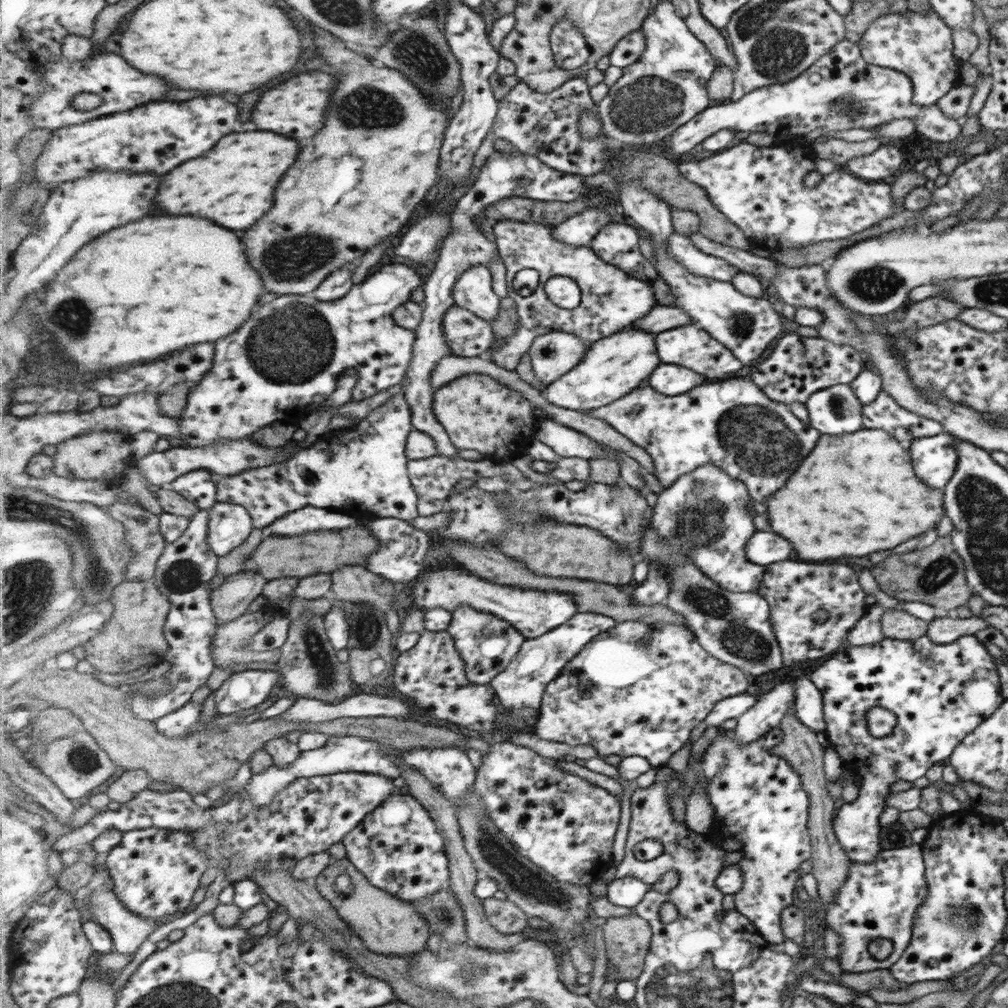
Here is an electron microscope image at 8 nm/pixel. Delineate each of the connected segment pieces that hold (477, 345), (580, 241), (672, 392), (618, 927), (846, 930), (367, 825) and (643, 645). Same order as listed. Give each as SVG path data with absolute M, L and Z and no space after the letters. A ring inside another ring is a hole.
M457 304L445 315L444 335L454 354L462 357L487 354L497 339L491 322Z
M590 208L561 224L552 225L552 234L573 246L590 246L597 233L612 222L613 214L609 210Z
M661 364L646 384L660 391L662 395L677 396L705 382L708 381L697 372L677 365Z
M636 913L611 918L605 924L603 937L606 957L620 970L620 978L636 982L653 946L654 932L649 922Z
M919 843L882 850L875 861L867 864L853 862L837 900L832 905L827 904L827 908L822 908L820 912L822 927L837 930L836 933L840 934L841 954L838 961L842 972L888 969L900 960L911 938L917 910L925 904L925 898L929 898L929 886ZM875 938L886 938L891 942L892 951L885 960L875 960L866 952L866 946Z
M393 794L344 838L348 859L373 886L410 903L449 887L452 871L436 819L413 795Z
M628 620L615 626L613 630L596 636L568 665L561 673L561 677L551 682L545 691L544 701L540 710L536 724L536 736L553 742L565 742L572 748L579 744L590 744L597 749L599 756L611 756L617 754L622 759L629 756L642 756L646 758L653 767L664 766L665 760L675 752L679 751L681 744L689 738L689 732L699 724L699 720L707 717L714 708L716 702L723 701L737 694L741 694L747 688L747 678L741 674L736 666L729 663L717 664L717 659L713 658L700 643L696 641L695 635L687 627L676 623L662 624L661 626L652 626L649 621Z

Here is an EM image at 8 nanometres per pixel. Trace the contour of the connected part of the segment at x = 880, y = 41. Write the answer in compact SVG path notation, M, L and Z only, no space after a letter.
M932 8L924 13L887 13L868 25L859 41L860 54L874 66L900 71L912 81L912 102L935 105L959 80L959 63L952 54L951 28Z

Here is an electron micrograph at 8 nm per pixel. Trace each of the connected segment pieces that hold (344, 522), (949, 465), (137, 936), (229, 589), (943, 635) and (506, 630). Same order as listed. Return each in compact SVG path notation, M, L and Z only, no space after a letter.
M305 507L287 517L280 518L268 528L265 536L297 536L316 530L341 530L356 526L359 523L353 516L337 513L330 509Z
M941 432L936 436L910 440L907 445L913 470L927 486L943 490L953 478L959 453L956 438Z
M103 884L93 890L88 907L91 920L101 924L111 933L115 951L129 956L134 956L149 934L153 934L157 928L168 922L149 921L131 913L116 893L109 892Z
M249 570L226 577L210 598L218 626L221 627L249 612L247 606L251 606L257 596L263 595L268 581L259 571Z
M942 613L929 621L927 632L924 636L935 644L949 644L961 636L973 635L986 627L989 627L988 622L976 616L957 618L956 616Z
M462 604L452 613L452 621L448 631L454 636L457 650L466 662L466 673L469 682L490 684L499 674L503 673L528 638L513 623L499 618L496 614L475 610L468 604Z

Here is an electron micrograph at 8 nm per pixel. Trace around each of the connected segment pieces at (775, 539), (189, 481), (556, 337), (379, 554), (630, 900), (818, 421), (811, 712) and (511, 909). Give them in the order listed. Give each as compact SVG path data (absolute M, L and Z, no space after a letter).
M771 532L754 533L749 538L745 550L749 562L765 568L769 564L787 560L791 556L791 544Z
M208 469L195 470L181 476L171 485L173 490L185 495L201 509L211 509L217 503L218 489L213 480L213 473Z
M563 331L537 336L527 350L535 378L549 386L573 370L593 343Z
M375 518L361 522L370 526L372 534L376 535L377 541L381 543L381 550L371 554L364 566L371 572L379 574L394 582L410 582L413 584L421 573L427 570L427 552L431 548L430 534L415 528L413 524L400 518Z
M627 877L608 883L607 896L616 906L635 909L651 890L652 886L645 882Z
M833 385L813 393L804 404L809 427L827 435L856 433L863 428L861 402L851 385Z
M807 676L793 678L795 690L795 715L805 726L817 732L824 730L823 698Z
M486 899L484 908L491 925L503 934L517 934L527 926L527 914L508 899Z

